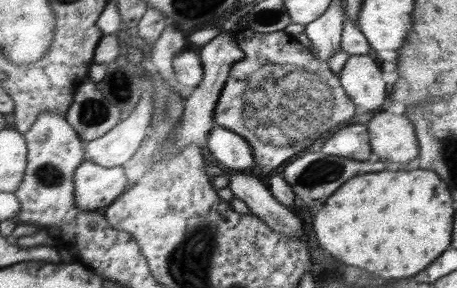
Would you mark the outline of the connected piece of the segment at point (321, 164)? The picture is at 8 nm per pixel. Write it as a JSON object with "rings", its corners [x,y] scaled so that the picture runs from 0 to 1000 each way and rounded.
{"rings":[[[676,528],[676,535],[654,535],[654,545],[641,552],[619,583],[617,608],[626,635],[641,656],[648,688],[659,691],[672,708],[694,708],[689,694],[702,694],[702,708],[764,618],[799,597],[821,597],[821,590],[842,590],[847,563],[781,563],[759,545],[711,542],[707,531]]]}

